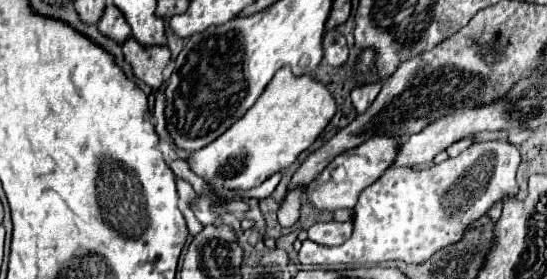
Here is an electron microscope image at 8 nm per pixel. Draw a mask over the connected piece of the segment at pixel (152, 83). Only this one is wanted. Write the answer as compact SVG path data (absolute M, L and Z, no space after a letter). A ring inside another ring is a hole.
M129 37L123 43L123 55L131 63L135 77L145 81L149 87L157 89L163 83L163 69L169 63L167 47L143 47L135 37Z

